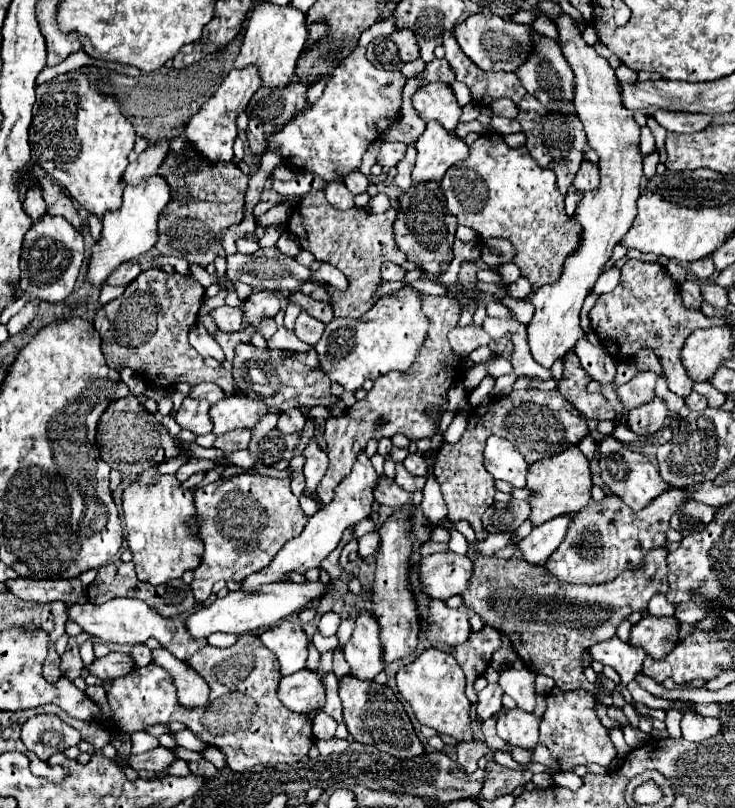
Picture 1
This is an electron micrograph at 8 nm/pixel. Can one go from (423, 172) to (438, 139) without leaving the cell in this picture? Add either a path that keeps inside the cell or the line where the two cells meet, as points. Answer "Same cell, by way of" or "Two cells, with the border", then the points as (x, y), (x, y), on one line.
Same cell, by way of (422, 171)

